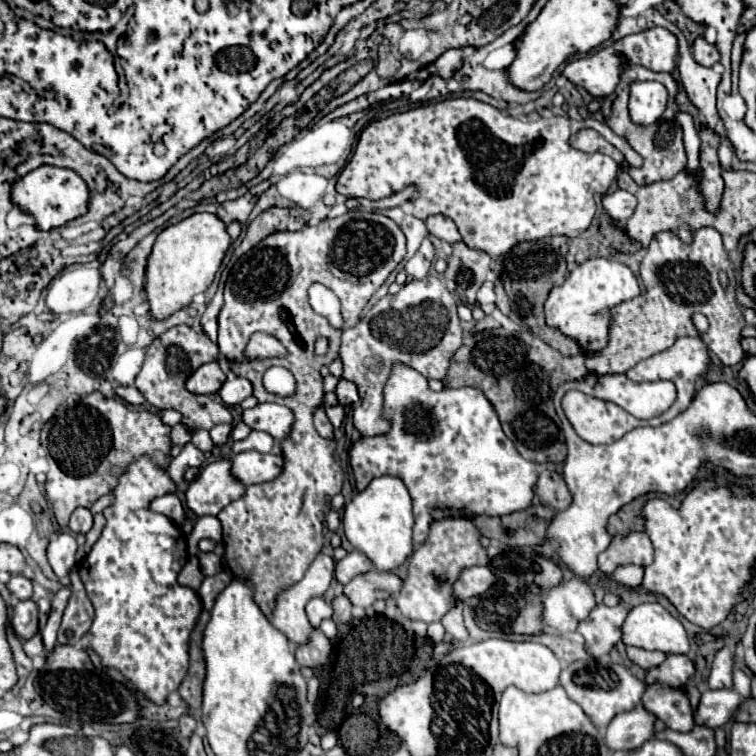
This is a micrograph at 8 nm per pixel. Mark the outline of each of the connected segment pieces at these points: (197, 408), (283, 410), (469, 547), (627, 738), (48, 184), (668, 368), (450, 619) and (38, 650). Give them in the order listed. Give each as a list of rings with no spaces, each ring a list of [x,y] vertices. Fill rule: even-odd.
[[[177,325],[165,331],[161,337],[157,337],[149,349],[145,363],[135,379],[135,387],[141,391],[141,395],[147,399],[149,405],[157,409],[175,409],[181,413],[181,423],[189,427],[189,431],[195,429],[205,429],[209,431],[211,427],[219,423],[231,425],[231,413],[225,409],[225,405],[212,400],[207,395],[196,395],[189,393],[185,389],[185,381],[203,365],[217,361],[219,349],[217,345],[203,333],[203,331],[193,331],[187,325]]]
[[[259,403],[253,409],[243,411],[243,421],[257,431],[265,431],[275,439],[285,439],[291,431],[293,415],[287,407],[277,403]]]
[[[463,517],[441,519],[431,525],[427,541],[417,547],[417,551],[409,561],[403,589],[399,591],[399,595],[395,595],[397,607],[407,619],[433,623],[433,621],[439,621],[453,607],[457,599],[451,591],[451,583],[457,579],[459,571],[463,567],[487,565],[487,553],[479,545],[479,537],[481,535],[477,527]]]
[[[643,705],[629,713],[619,713],[605,731],[605,745],[613,751],[629,751],[641,747],[653,737],[655,717],[647,715]]]
[[[41,165],[11,185],[11,201],[13,201],[13,205],[17,205],[19,209],[23,209],[25,213],[29,213],[35,219],[35,227],[39,231],[49,231],[53,227],[61,227],[67,221],[77,219],[87,213],[89,187],[71,169]]]
[[[679,337],[677,341],[673,343],[673,347],[661,351],[661,353],[655,353],[651,355],[649,359],[643,359],[639,361],[637,365],[633,365],[631,369],[627,369],[627,377],[633,381],[633,383],[643,383],[643,381],[659,381],[659,379],[667,379],[671,383],[675,383],[677,387],[677,401],[671,405],[671,409],[667,413],[663,413],[661,417],[649,421],[649,425],[659,425],[659,423],[665,423],[669,421],[675,413],[681,413],[689,407],[691,399],[693,399],[693,393],[695,393],[695,381],[699,377],[703,377],[711,367],[711,359],[709,359],[709,353],[707,353],[707,347],[703,345],[701,339],[691,339],[691,337]]]
[[[455,603],[455,607],[441,619],[445,631],[453,637],[453,639],[459,639],[459,641],[465,641],[467,639],[467,629],[463,625],[463,617],[461,617],[461,609],[463,609],[463,603]]]
[[[35,635],[35,637],[29,639],[27,643],[23,643],[23,651],[27,653],[27,657],[45,655],[45,651],[43,651],[43,643],[39,643],[39,635]]]

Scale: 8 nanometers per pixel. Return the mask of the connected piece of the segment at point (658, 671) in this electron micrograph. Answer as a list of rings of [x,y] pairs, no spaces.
[[[669,655],[665,659],[665,663],[647,671],[645,683],[651,685],[657,681],[657,683],[663,683],[669,687],[683,687],[693,673],[695,673],[693,661],[687,655]]]

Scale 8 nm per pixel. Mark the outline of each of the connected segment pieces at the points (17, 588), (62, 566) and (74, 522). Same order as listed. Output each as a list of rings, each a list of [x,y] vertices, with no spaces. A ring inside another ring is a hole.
[[[13,575],[11,581],[7,583],[9,591],[19,599],[19,601],[27,601],[31,599],[31,593],[33,593],[33,585],[29,579],[25,579],[23,575]]]
[[[59,533],[51,539],[47,557],[49,557],[49,563],[59,579],[65,579],[69,575],[71,567],[75,565],[75,553],[77,553],[77,543],[75,543],[73,535]]]
[[[79,507],[75,509],[75,513],[71,515],[71,523],[69,523],[69,529],[73,533],[87,533],[93,525],[93,515],[89,513],[89,509],[85,507]]]

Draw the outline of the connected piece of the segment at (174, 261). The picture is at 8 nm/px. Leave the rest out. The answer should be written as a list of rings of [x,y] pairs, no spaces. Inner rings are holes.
[[[195,213],[175,225],[163,229],[147,257],[145,267],[145,293],[151,319],[163,321],[175,311],[187,307],[197,293],[207,291],[213,277],[231,245],[225,223],[219,223],[211,213]]]

